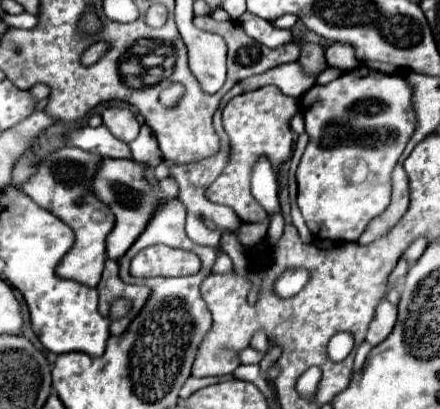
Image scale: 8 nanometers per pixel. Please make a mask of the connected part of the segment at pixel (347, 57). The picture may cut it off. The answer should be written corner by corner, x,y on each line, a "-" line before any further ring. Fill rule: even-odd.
344,43
330,45
330,51
326,51
326,59
332,67
340,67
340,69
354,69
356,65
360,65
354,59
354,49

